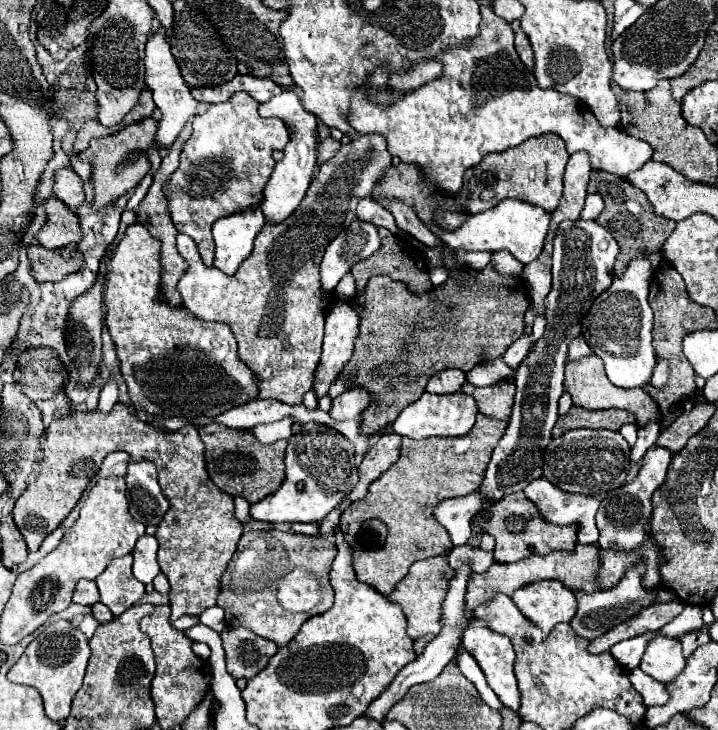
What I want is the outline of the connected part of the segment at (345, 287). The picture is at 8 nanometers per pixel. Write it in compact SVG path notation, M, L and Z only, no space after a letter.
M346 274L346 276L340 280L340 284L336 286L336 292L338 292L338 296L342 296L342 298L352 298L352 296L356 294L356 284L354 284L352 274Z

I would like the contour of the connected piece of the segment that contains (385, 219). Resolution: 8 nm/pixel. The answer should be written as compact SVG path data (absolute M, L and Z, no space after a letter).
M372 198L360 200L356 214L358 214L358 220L372 222L374 226L384 226L384 228L388 228L392 234L398 232L398 226L396 226L392 214L390 214L386 208L382 208L378 202L374 202Z

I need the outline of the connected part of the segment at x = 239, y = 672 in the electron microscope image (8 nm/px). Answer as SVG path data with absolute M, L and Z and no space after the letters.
M224 628L224 650L230 676L250 680L268 664L278 646L248 628Z

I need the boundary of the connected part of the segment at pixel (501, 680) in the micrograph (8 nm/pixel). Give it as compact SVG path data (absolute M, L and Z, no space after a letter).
M468 626L468 630L462 636L462 644L476 658L476 662L480 664L480 668L482 668L486 680L488 680L488 686L494 690L494 694L500 698L500 702L504 706L512 708L514 712L518 712L518 708L520 708L520 690L518 690L516 676L514 676L514 668L512 668L514 648L512 648L508 636L496 634L490 628L484 628L484 626Z

